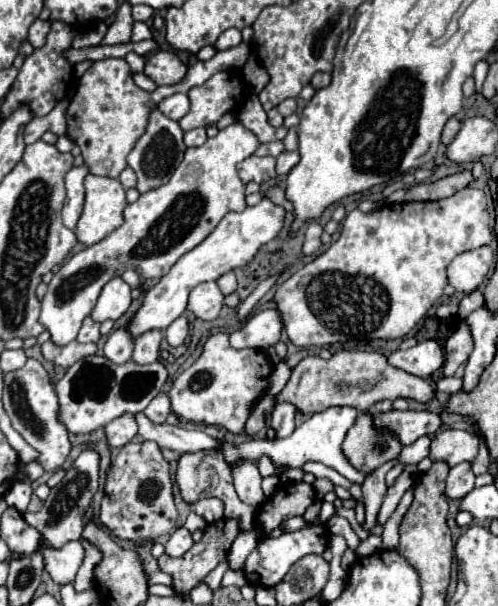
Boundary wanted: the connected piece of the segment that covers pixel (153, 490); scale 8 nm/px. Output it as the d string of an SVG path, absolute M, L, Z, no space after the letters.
M130 442L120 448L112 460L110 476L106 476L98 520L112 536L140 546L174 530L178 510L172 496L170 466L156 442Z

